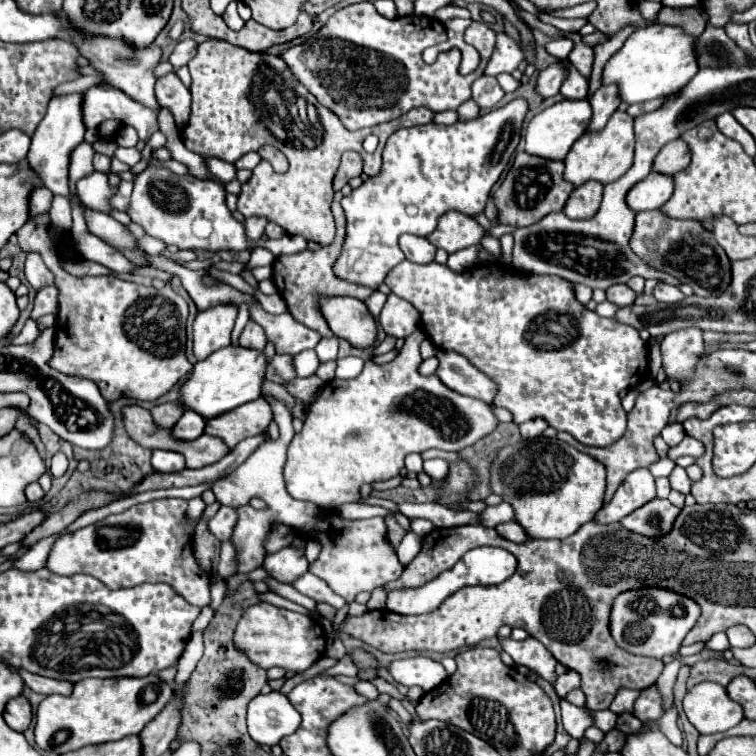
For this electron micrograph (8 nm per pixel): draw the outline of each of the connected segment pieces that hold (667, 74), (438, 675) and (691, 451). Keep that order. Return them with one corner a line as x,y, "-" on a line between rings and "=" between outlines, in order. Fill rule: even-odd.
665,24
637,28
623,48
605,64
603,84
617,84
621,100
629,104
675,94
699,72
699,64
695,62
695,38
697,36
691,36
681,28
=
427,656
393,660
389,666
389,672
391,672
391,678
395,682
399,682
407,688
419,686
419,688
423,688
423,692
433,690
435,686
439,686
447,678
443,664
435,662
=
685,436
683,442
681,442
679,446
667,450
667,458
671,458
671,460
675,460
675,458
679,458
679,456
683,456
683,454
689,454
689,456
701,456
701,454
703,454
703,444
699,444
697,440

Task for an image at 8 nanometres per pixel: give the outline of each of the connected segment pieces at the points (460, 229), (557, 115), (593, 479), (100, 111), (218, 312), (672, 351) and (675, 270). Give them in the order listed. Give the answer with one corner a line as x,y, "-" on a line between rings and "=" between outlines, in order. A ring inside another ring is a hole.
447,212
439,218
437,228
427,236
427,240
437,248
443,248
445,252
453,254
463,248
479,244
483,232
485,230
471,216
459,212
=
561,100
561,102
553,104
553,106
545,108
537,116
533,116
533,120
527,126
527,132
525,132
525,152
533,154
533,156
549,158
549,160
563,160
567,156
569,148
573,146
573,142
589,126
591,114
593,112
591,112
589,100
=
539,436
505,446
491,462
489,472
491,492
513,506
515,522
521,524
527,536
535,540
563,540
575,534
575,530
589,522
603,506
603,464
557,438
=
89,88
83,100
83,120
87,128
97,128
105,120
119,120
139,132
141,140
149,140
159,130
160,109
147,108
115,88
=
215,304
197,314
193,324
193,350
197,360
205,360
215,350
231,344
235,318
235,304
=
683,328
667,334
661,344
661,356
667,376
679,382
691,380
691,374
695,374
695,366
703,348
705,342
699,328
=
661,210
639,212
635,216
635,230
631,236
631,250
639,254
651,268
667,272
689,284
697,296
719,296
731,282
731,260
715,242
713,234
703,228
699,220
667,218

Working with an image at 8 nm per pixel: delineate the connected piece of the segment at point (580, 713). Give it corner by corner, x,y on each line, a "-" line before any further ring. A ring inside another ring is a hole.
561,698
561,712
563,712
563,726
575,740
579,740
585,734
585,730
593,726
593,716
589,714
589,710
577,708
565,698

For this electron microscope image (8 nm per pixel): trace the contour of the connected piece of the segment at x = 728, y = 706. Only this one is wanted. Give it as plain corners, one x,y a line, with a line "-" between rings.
709,680
699,682
685,694
683,710
701,734
725,732
745,718
743,708
729,698
727,690

